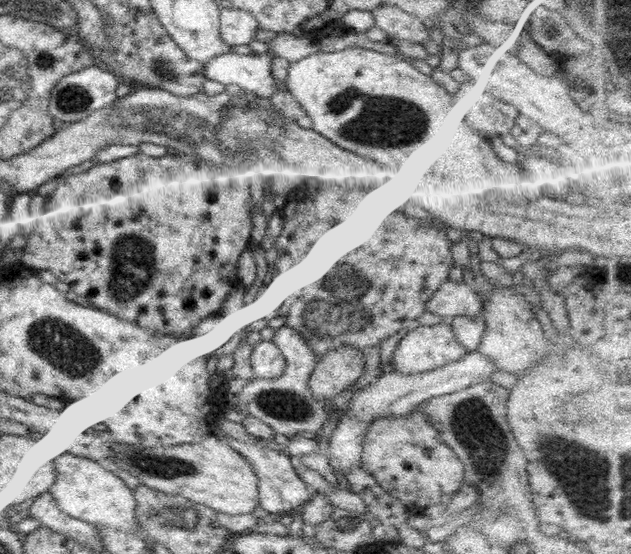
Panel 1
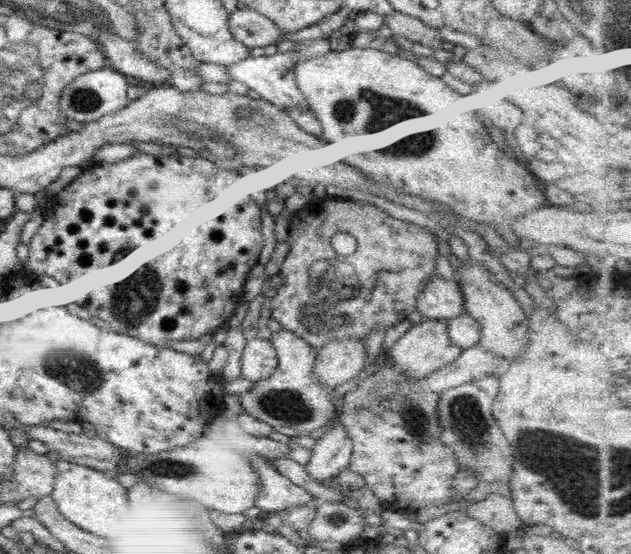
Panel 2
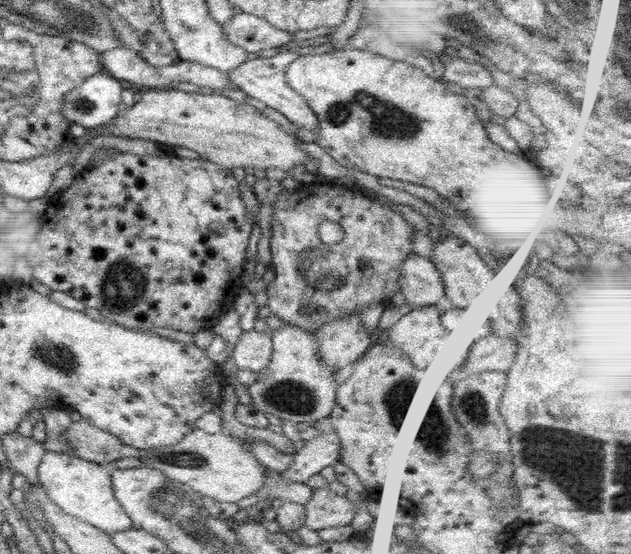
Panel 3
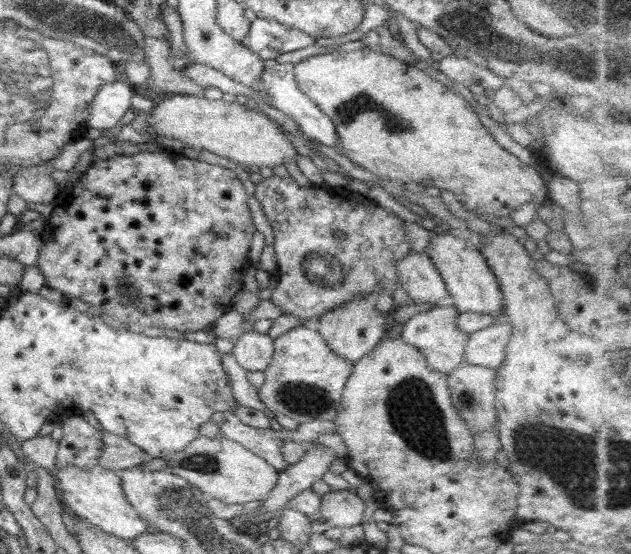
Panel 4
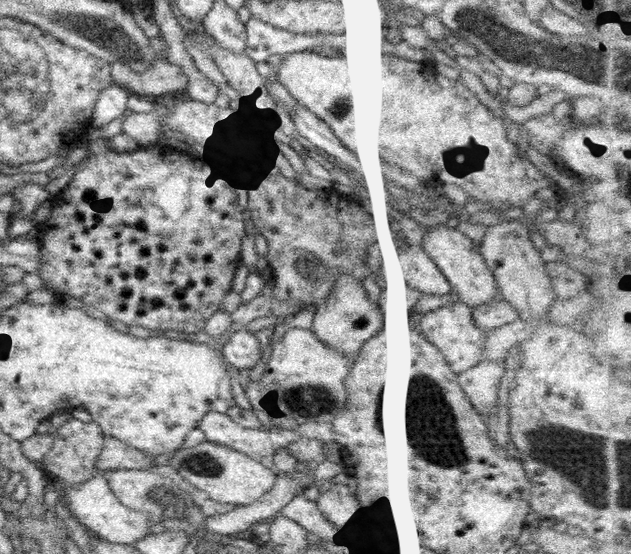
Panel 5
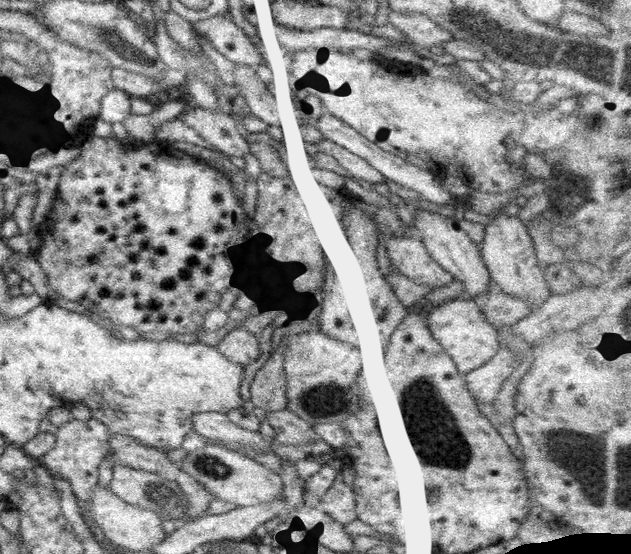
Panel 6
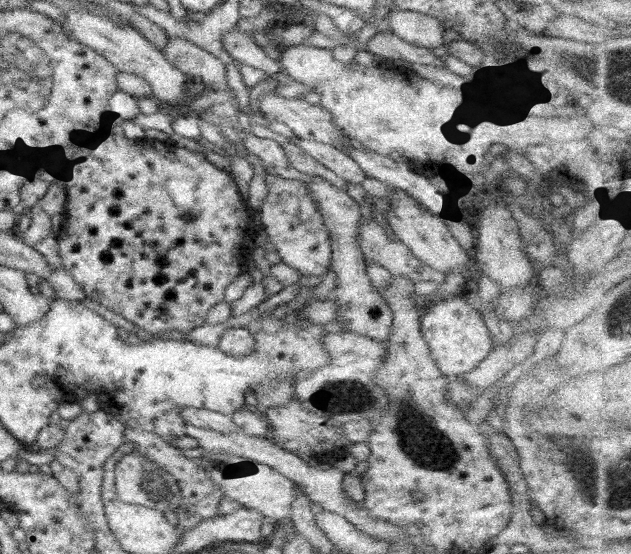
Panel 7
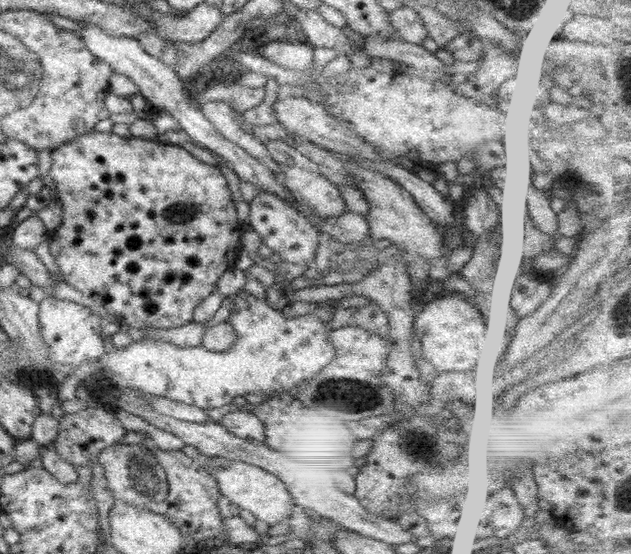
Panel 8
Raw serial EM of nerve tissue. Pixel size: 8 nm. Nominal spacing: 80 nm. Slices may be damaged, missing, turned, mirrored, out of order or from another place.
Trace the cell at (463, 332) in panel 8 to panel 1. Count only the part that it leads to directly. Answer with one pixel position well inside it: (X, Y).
(428, 348)

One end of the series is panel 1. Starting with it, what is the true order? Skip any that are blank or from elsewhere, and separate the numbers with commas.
1, 2, 3, 4, 5, 6, 7, 8

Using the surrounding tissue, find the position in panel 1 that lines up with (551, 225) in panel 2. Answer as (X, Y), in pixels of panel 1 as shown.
(557, 221)

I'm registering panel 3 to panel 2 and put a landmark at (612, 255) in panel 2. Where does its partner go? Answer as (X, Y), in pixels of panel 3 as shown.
(610, 246)

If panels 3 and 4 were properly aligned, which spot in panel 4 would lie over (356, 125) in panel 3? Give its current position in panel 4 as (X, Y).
(363, 128)

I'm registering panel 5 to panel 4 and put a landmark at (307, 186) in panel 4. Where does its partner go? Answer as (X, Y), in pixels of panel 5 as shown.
(300, 187)

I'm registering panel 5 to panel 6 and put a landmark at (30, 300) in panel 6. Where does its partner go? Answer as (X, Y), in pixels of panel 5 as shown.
(40, 297)

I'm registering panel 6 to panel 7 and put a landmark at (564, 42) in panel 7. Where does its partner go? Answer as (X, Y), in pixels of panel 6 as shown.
(582, 38)

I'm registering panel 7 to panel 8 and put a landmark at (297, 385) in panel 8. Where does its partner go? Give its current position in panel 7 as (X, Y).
(305, 387)

